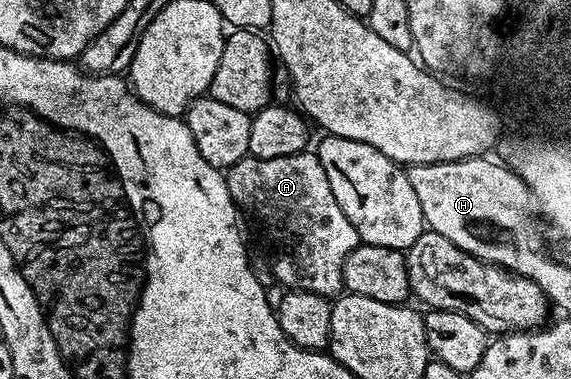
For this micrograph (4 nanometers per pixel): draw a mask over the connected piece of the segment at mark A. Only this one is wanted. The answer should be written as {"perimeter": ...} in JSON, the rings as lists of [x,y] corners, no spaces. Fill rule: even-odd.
{"perimeter":[[[313,150],[301,151],[299,155],[288,157],[272,157],[271,159],[255,159],[247,157],[225,172],[228,193],[232,193],[234,202],[243,212],[255,215],[266,226],[268,234],[274,238],[278,251],[282,256],[274,263],[274,275],[290,289],[305,289],[334,297],[343,290],[342,270],[344,261],[360,246],[356,229],[352,229],[352,221],[344,217],[344,209],[340,209],[336,196],[332,194],[332,185],[328,185],[328,173],[324,173],[324,165],[320,165],[317,154]]]}

